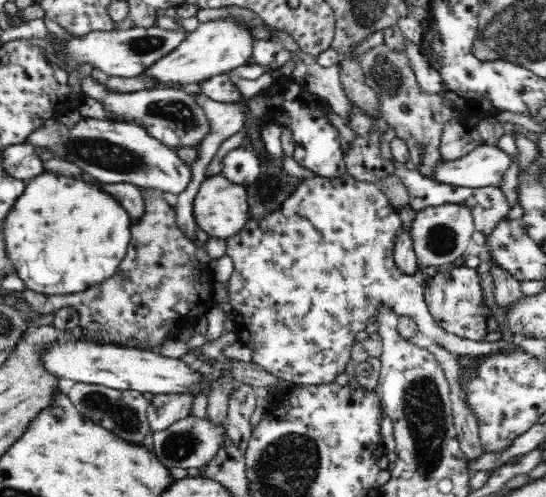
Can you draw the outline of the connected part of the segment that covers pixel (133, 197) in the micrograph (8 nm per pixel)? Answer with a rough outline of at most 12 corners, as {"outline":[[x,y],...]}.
{"outline":[[88,182],[113,194],[132,220],[144,216],[142,188],[124,183]]}

